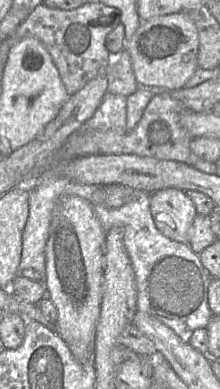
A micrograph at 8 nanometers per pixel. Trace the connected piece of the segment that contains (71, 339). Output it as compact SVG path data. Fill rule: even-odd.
M62 195L55 203L45 247L47 296L57 308L54 330L81 364L94 364L105 270L105 230L88 200Z

